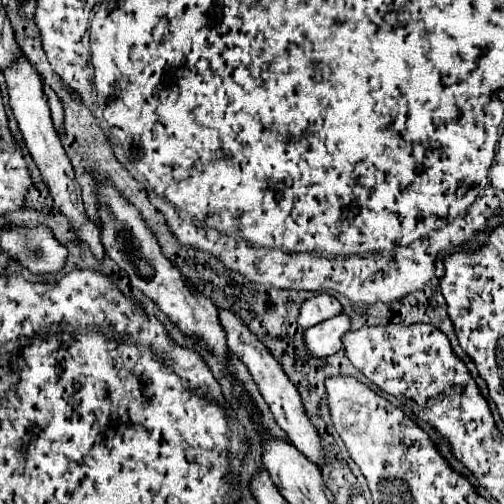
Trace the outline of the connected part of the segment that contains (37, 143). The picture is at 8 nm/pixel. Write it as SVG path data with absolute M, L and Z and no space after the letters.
M18 54L10 66L4 68L4 76L6 76L6 84L8 84L8 94L10 94L10 108L14 110L14 116L18 120L18 126L24 134L26 140L26 148L30 152L30 156L34 158L36 166L40 168L44 182L56 202L56 206L60 206L60 210L64 210L64 214L68 214L68 218L72 218L72 226L76 226L76 234L80 240L84 240L90 250L94 252L96 258L104 256L104 248L100 244L100 232L96 222L88 220L84 214L84 206L82 206L82 198L80 198L80 188L76 186L74 180L74 170L70 166L70 160L62 148L62 142L56 134L56 128L52 124L50 118L50 108L48 108L48 98L44 94L44 84L42 78L38 74L38 70L28 62L28 58L24 54Z

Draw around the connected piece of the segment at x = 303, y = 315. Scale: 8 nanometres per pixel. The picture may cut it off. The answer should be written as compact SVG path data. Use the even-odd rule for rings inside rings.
M318 294L308 298L302 306L300 306L300 316L298 316L298 326L312 328L332 316L338 316L342 312L342 304L330 296L330 294Z

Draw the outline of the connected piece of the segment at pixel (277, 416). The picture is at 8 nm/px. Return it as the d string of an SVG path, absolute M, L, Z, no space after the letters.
M218 308L218 320L220 320L220 326L224 328L226 332L226 340L228 340L228 348L248 366L260 394L264 396L266 404L270 406L272 414L274 414L274 420L278 422L278 426L288 434L288 440L312 462L316 464L320 470L324 468L326 460L324 460L324 446L320 442L320 436L318 436L318 430L314 428L314 424L310 422L306 410L304 410L304 404L300 400L300 394L296 390L296 386L290 382L290 378L286 376L286 372L282 370L280 362L272 356L272 352L256 338L256 334L250 330L250 326L238 316L234 314L232 310L224 310L224 308Z

